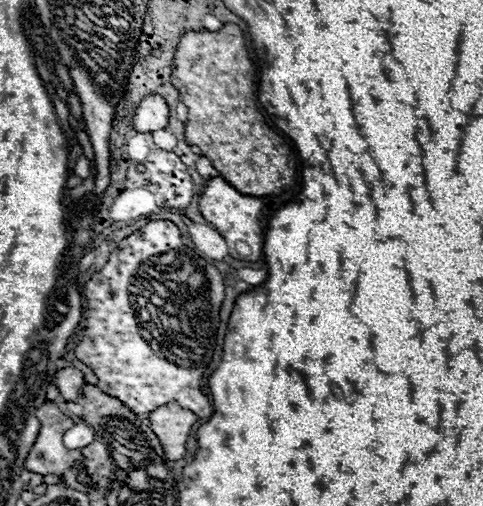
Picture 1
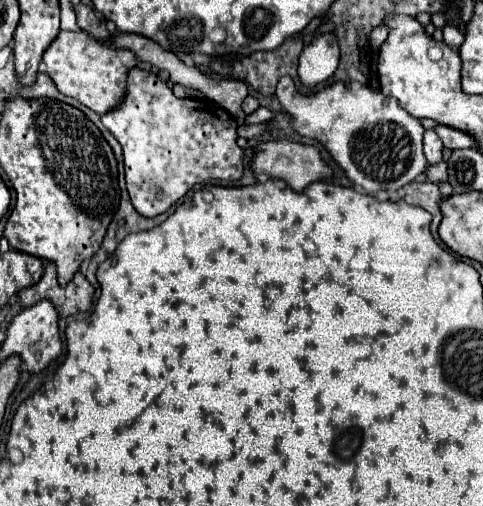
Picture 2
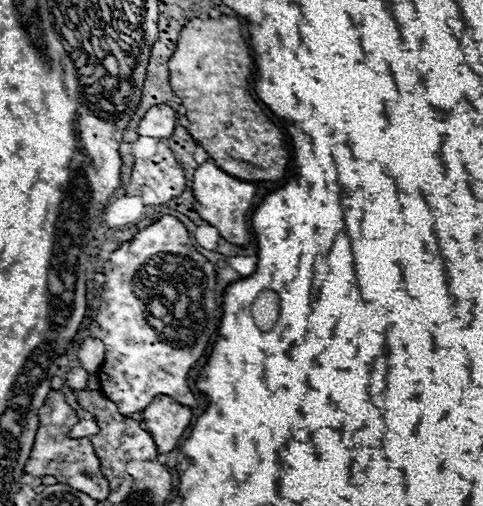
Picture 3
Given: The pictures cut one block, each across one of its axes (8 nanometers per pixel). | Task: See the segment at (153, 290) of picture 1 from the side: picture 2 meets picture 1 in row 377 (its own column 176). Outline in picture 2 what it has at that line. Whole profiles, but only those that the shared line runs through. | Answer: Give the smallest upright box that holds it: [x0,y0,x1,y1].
[102,68,244,218]

